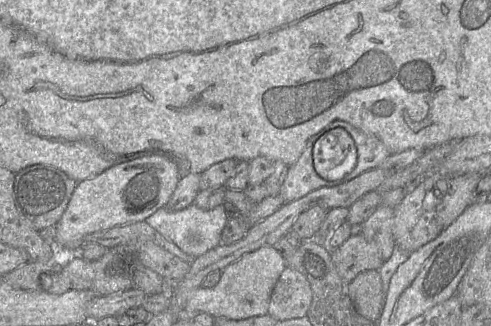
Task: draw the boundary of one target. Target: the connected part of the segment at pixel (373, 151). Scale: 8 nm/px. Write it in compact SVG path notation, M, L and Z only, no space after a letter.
M334 121L326 130L333 127L343 127L354 139L356 150L355 169L347 177L334 177L335 181L348 182L362 173L377 168L391 155L387 147L376 137L367 135L345 121Z

